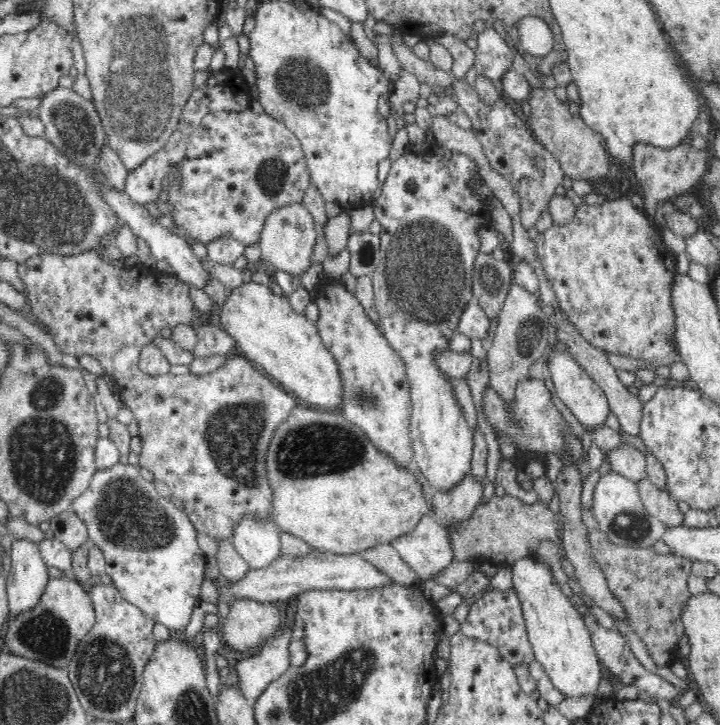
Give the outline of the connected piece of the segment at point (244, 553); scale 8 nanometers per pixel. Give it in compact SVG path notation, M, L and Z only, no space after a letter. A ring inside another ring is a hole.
M255 518L242 519L234 528L232 544L250 570L260 570L282 556L277 526Z

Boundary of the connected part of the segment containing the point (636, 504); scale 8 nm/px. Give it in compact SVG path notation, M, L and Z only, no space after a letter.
M610 470L598 480L593 492L591 509L599 529L610 542L620 547L652 547L662 538L663 529L666 528L663 522L646 512L637 484L614 470Z

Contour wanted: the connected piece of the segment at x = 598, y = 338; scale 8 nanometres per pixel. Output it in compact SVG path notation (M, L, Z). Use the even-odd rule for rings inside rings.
M616 195L609 199L607 197L603 203L597 205L588 205L586 202L581 202L576 205L576 212L572 221L565 225L553 225L546 231L541 232L534 240L537 256L541 260L549 286L554 290L561 310L573 321L573 325L579 330L579 333L594 348L599 348L602 352L605 352L606 356L640 358L640 360L646 360L650 364L656 364L656 367L671 366L673 363L682 360L675 342L675 314L671 307L671 283L676 272L676 255L665 245L661 233L654 224L653 216L648 216L644 210L638 210L628 197Z

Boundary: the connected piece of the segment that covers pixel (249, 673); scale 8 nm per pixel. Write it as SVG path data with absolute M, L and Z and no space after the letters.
M286 626L266 641L262 648L249 658L235 665L239 677L238 689L244 697L254 702L270 681L276 680L291 668L289 647L292 642L292 626Z

